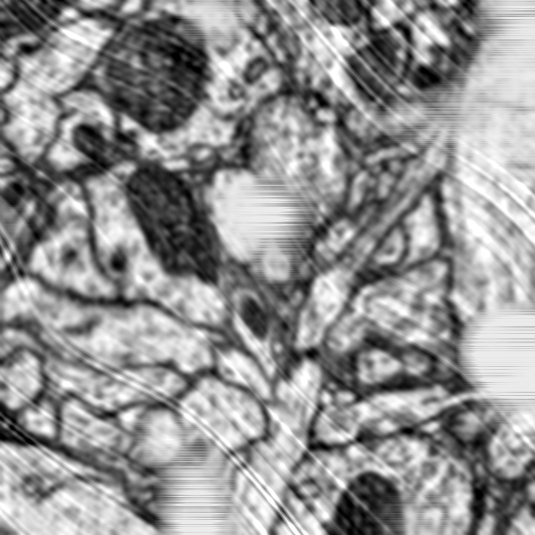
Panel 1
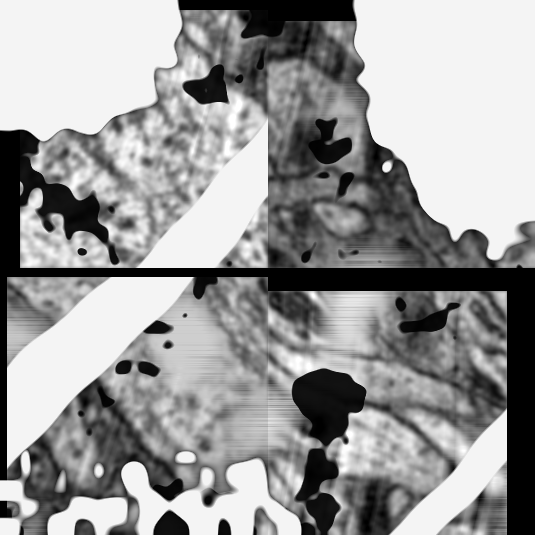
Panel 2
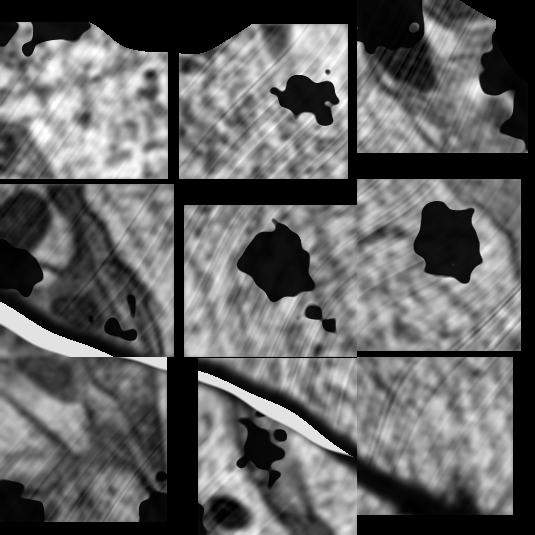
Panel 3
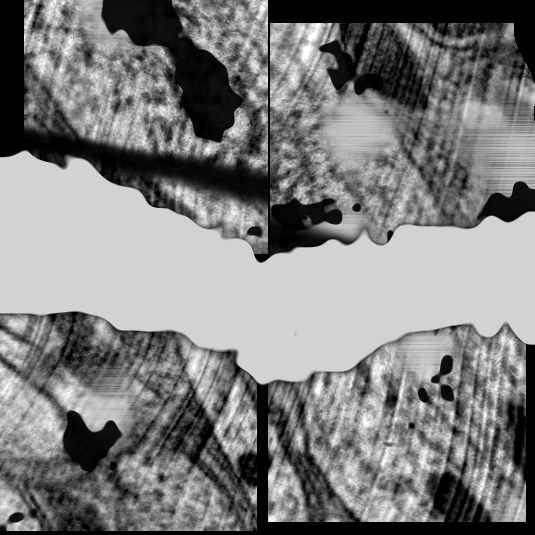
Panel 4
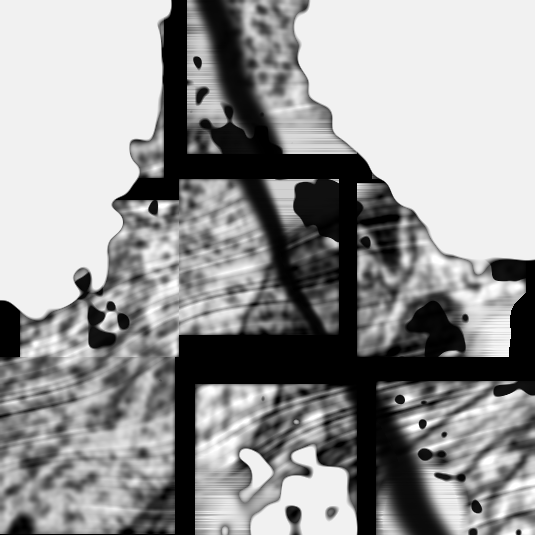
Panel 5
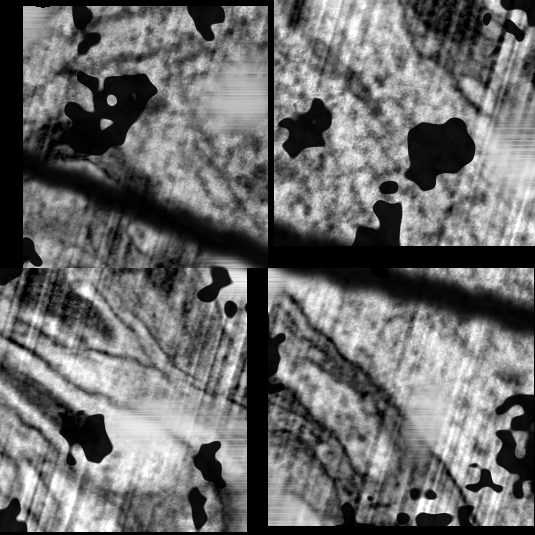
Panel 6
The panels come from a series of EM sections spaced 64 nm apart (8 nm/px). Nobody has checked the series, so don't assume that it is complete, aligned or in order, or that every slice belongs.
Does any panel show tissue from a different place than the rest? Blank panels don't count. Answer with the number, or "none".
1

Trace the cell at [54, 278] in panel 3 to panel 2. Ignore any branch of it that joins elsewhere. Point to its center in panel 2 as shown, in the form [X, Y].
[343, 222]

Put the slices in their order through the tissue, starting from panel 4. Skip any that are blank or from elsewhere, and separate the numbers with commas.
4, 3, 5, 6, 2

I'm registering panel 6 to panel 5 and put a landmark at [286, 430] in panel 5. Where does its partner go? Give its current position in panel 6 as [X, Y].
[303, 350]

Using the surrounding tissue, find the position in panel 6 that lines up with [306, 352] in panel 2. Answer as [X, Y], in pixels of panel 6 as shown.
[83, 356]

